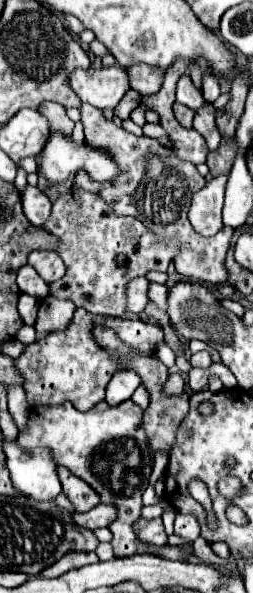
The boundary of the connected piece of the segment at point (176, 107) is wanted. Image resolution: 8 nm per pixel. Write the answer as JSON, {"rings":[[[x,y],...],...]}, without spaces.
{"rings":[[[175,102],[173,104],[173,112],[175,112],[175,118],[179,120],[179,124],[183,126],[183,128],[191,128],[191,124],[193,124],[193,116],[195,116],[195,112],[191,112],[191,108],[187,108],[185,104],[179,104],[179,102]]]}

